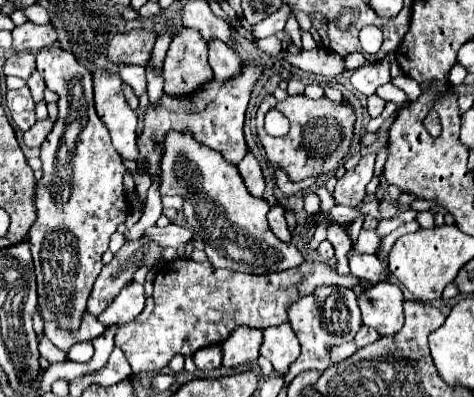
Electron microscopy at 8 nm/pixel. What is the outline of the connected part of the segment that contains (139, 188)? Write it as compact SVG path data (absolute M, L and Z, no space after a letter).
M131 171L131 173L134 182L136 182L136 192L138 192L140 200L146 200L146 192L148 192L148 188L150 188L150 176L146 176L146 174L136 176L135 172Z

